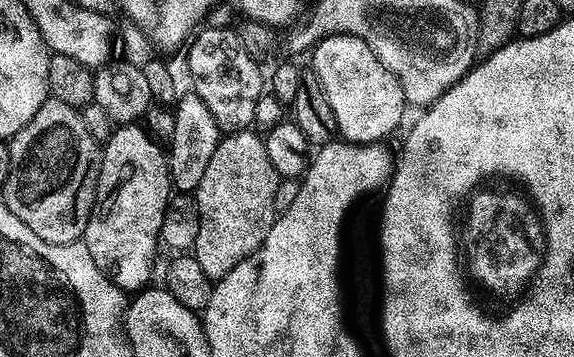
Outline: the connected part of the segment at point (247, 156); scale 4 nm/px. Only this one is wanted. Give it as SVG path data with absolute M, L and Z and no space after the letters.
M255 129L234 130L221 137L194 193L200 214L194 256L208 278L224 278L226 272L263 244L278 217L276 193L280 185L281 176L274 172L274 164L270 164L270 156L266 156L264 139Z

